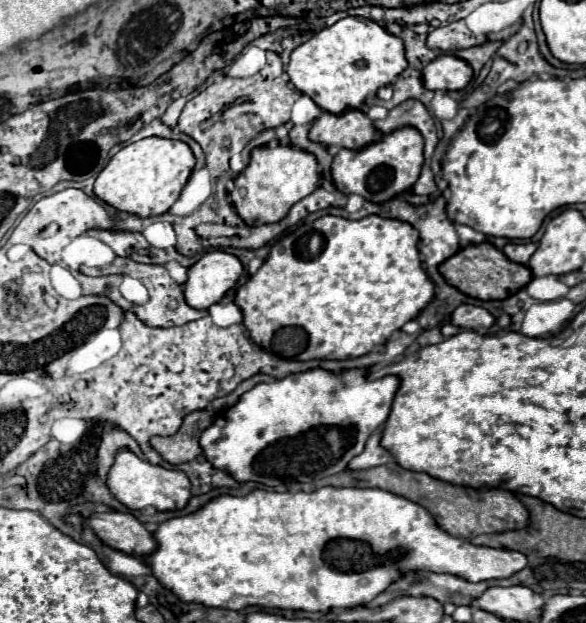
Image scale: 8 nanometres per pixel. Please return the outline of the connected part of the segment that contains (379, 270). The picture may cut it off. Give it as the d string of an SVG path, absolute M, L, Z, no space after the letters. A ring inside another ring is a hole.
M323 215L313 223L295 227L295 233L291 229L271 247L261 269L237 289L235 305L243 311L243 325L249 331L249 337L253 337L259 347L285 359L297 359L299 345L307 345L305 331L309 331L305 361L349 359L373 351L373 347L383 345L391 333L415 319L417 313L433 299L433 283L421 267L417 241L417 229L409 223L377 215L369 215L359 221Z

